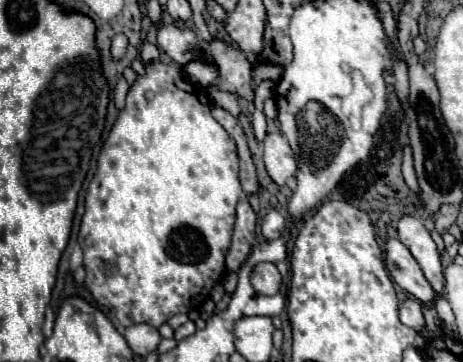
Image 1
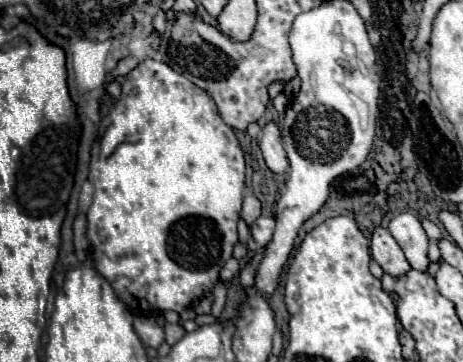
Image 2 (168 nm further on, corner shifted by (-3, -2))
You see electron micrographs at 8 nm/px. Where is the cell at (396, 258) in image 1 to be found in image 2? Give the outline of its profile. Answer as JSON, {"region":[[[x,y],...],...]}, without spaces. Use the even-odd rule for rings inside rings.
{"region":[[[385,228],[373,230],[371,254],[373,254],[375,262],[383,268],[385,274],[391,274],[391,276],[399,278],[399,276],[403,276],[411,270],[403,252],[399,252],[399,244],[395,244],[395,238]]]}

